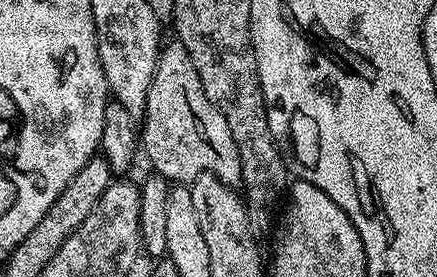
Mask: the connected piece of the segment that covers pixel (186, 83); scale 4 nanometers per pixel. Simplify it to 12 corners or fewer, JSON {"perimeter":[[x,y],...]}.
{"perimeter":[[167,40],[140,149],[167,182],[241,186],[224,115]]}

